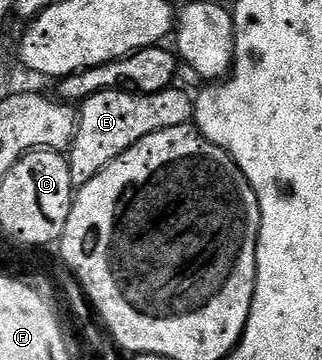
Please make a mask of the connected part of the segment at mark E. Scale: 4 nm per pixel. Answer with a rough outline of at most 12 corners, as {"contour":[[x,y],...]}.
{"contour":[[179,87],[122,88],[79,106],[73,186],[159,129],[189,124]]}

